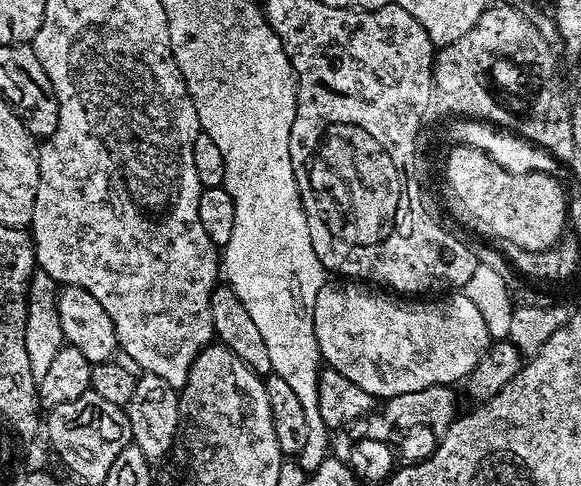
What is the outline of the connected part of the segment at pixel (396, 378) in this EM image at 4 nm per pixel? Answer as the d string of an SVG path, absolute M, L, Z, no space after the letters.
M354 280L323 281L314 309L314 331L322 362L331 370L342 371L345 378L352 380L352 384L364 388L364 392L376 400L382 398L381 394L391 396L418 392L423 386L449 386L454 382L453 378L469 378L492 341L488 328L484 325L480 311L464 292L435 298L438 298L435 302L411 300Z

